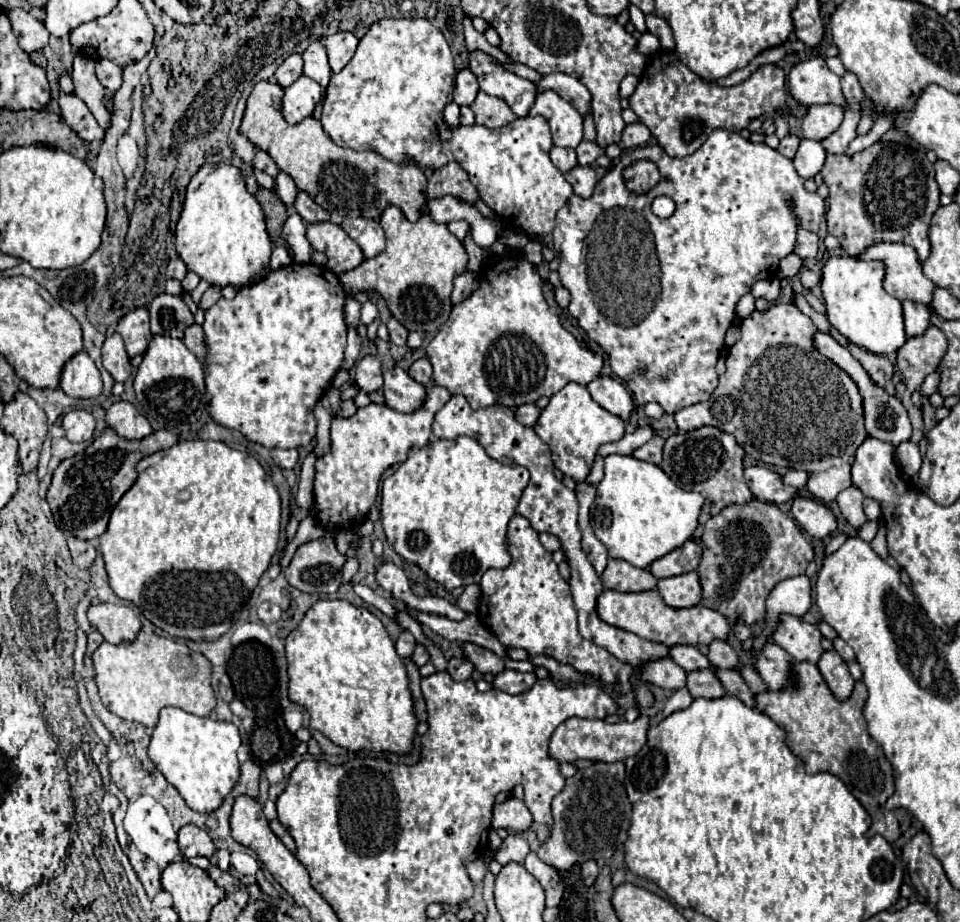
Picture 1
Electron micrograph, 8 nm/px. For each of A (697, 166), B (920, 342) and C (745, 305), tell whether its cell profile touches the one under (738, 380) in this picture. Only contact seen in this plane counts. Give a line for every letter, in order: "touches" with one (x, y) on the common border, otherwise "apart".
A: touches (700, 402)
B: apart
C: touches (747, 315)

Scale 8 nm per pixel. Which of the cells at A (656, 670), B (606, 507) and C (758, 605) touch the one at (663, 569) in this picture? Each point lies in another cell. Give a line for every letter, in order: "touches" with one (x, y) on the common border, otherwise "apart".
A: apart
B: touches (669, 552)
C: touches (700, 555)

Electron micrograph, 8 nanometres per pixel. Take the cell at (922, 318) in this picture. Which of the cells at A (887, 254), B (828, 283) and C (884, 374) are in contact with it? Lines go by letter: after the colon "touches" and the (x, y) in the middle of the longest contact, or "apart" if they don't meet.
A: touches (915, 302)
B: touches (903, 319)
C: apart

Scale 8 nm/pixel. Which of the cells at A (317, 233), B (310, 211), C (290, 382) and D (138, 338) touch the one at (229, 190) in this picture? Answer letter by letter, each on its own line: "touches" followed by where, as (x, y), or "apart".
A: apart
B: apart
C: touches (255, 281)
D: apart

